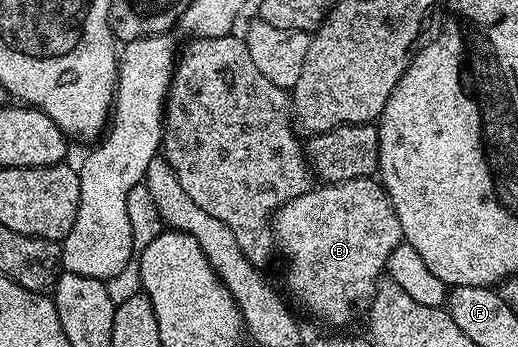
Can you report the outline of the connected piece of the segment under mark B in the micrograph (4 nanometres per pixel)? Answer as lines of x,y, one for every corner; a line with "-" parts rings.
363,176
350,182
341,184
324,184
313,187
311,190
302,193
300,196
293,196
277,210
272,217
272,230
275,243
284,251
284,256
288,259
288,288
292,291
292,296
308,312
313,312
320,320
329,320
332,324
344,324
347,320
352,320
355,316
363,317
372,304
372,296
376,292
376,281
385,275
388,267
388,256
402,243
400,234
400,223
398,214
394,214
394,206
390,198
384,192
384,185
379,179

